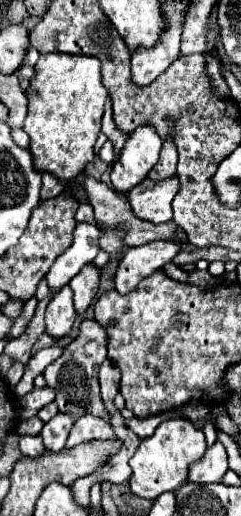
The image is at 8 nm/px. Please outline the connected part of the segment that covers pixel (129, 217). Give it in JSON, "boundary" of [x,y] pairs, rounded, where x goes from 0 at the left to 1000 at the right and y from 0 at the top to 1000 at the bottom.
{"boundary":[[[357,339],[349,351],[340,351],[340,362],[365,378],[365,390],[390,405],[390,421],[398,421],[398,432],[423,440],[423,444],[473,444],[473,448],[498,448],[515,452],[515,475],[523,479],[564,479],[564,475],[598,475],[598,471],[622,471],[639,463],[672,463],[672,459],[722,459],[705,452],[705,444],[722,444],[722,428],[697,428],[697,432],[664,432],[664,436],[639,436],[639,432],[614,432],[614,428],[589,428],[573,424],[548,409],[539,409],[539,393],[531,393],[531,382],[523,378],[498,378],[481,374],[481,366],[465,366],[456,359],[440,359],[432,351],[398,351],[390,343]]]}

